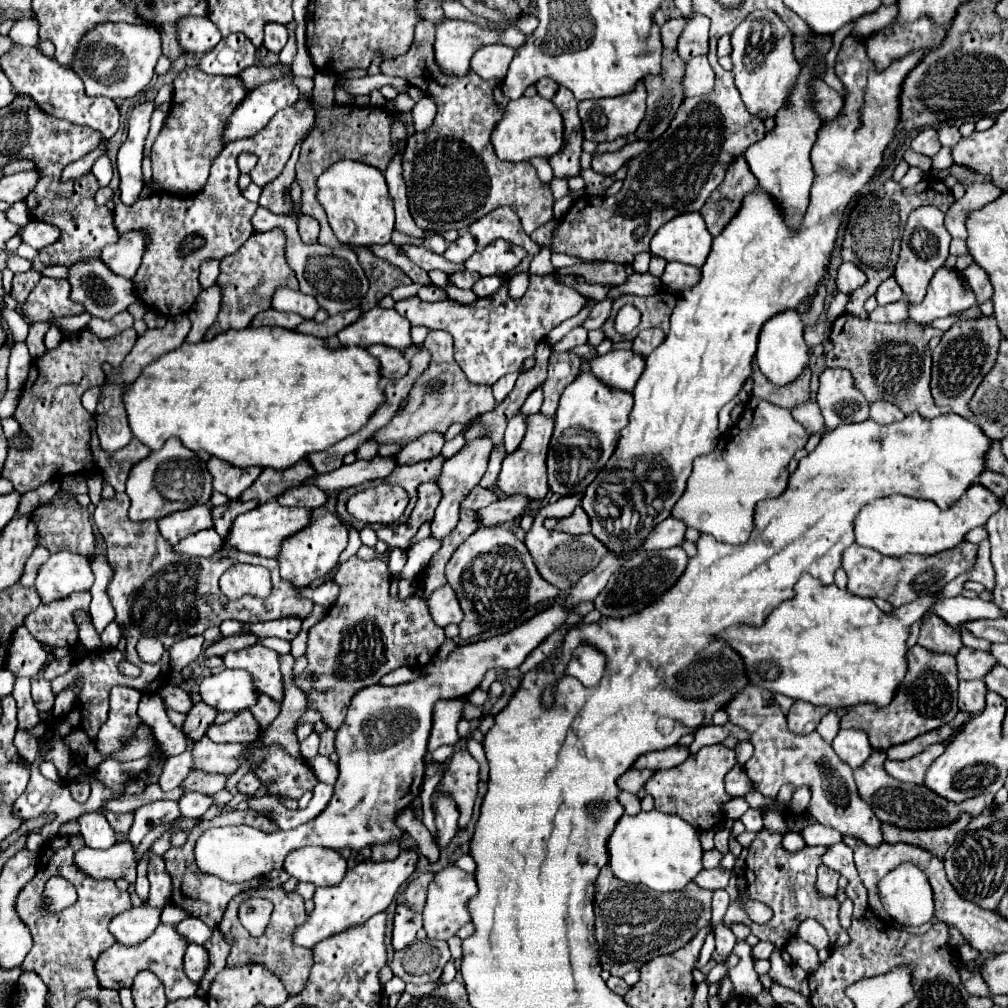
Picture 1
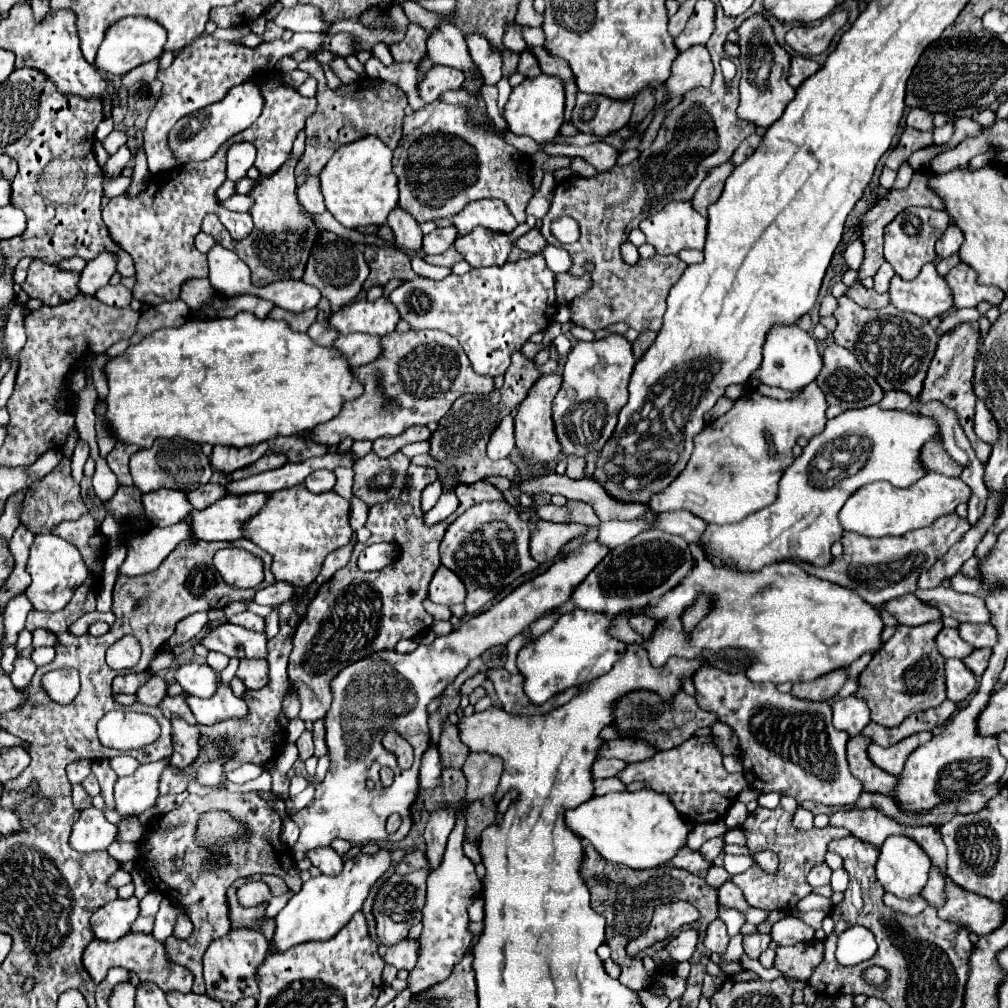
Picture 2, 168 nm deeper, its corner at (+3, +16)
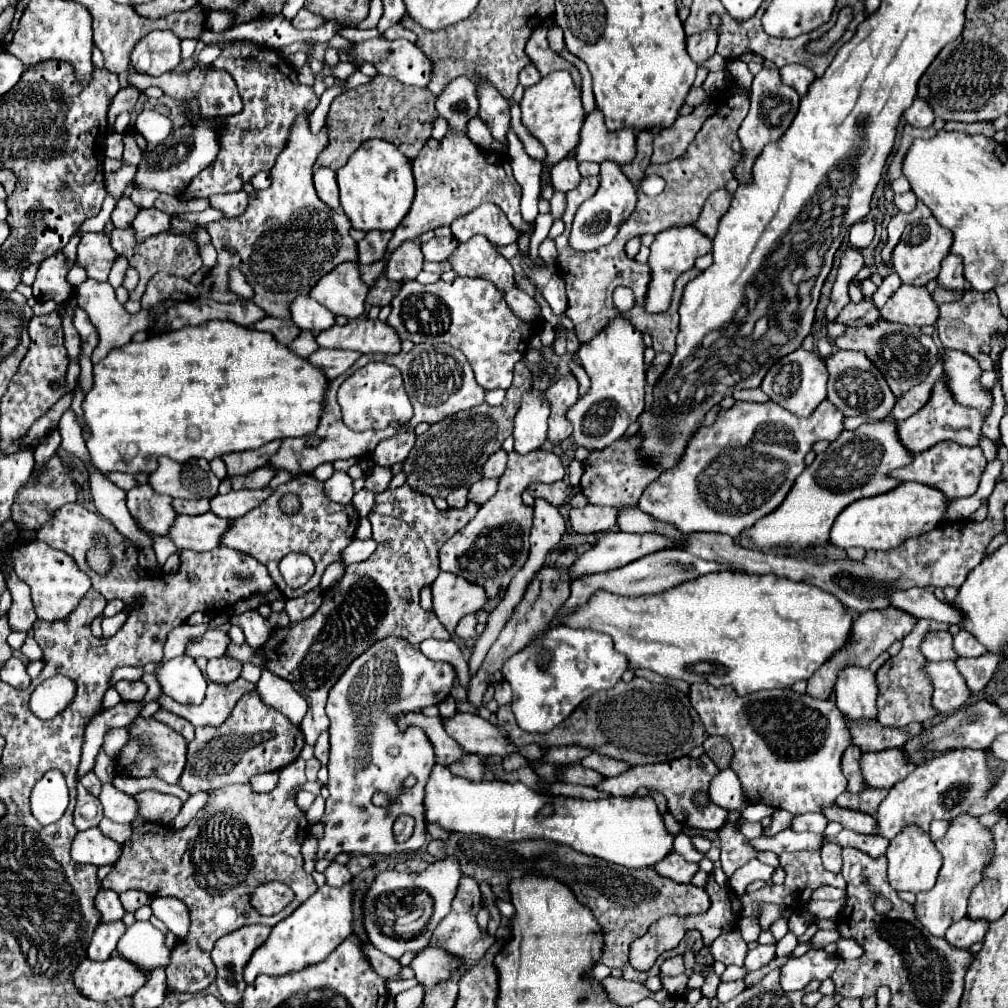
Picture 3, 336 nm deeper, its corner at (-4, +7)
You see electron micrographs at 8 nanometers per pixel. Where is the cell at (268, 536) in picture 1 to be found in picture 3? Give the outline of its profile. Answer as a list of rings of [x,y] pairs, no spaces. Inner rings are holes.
[[[214,513],[204,515],[180,515],[170,529],[170,537],[176,543],[180,551],[192,549],[192,551],[210,551],[220,547],[220,535],[224,535],[224,529],[228,529],[228,523],[232,525],[232,519],[216,517]]]

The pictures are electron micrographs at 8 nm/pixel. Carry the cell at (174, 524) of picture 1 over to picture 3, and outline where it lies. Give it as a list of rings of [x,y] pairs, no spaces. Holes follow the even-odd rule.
[[[150,485],[134,487],[128,491],[128,509],[138,523],[152,533],[166,535],[176,521],[176,513],[172,509],[172,497],[158,495]]]

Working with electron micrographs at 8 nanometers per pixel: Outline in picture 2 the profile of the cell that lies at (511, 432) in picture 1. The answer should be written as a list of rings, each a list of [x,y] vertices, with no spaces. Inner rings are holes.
[[[505,416],[497,430],[493,432],[489,444],[487,444],[487,456],[491,460],[501,460],[507,458],[515,448],[515,438],[513,438],[513,418]]]

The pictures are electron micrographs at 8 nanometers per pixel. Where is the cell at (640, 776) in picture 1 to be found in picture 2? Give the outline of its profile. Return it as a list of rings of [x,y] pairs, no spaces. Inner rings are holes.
[[[595,760],[591,766],[591,776],[593,778],[609,778],[609,776],[617,776],[617,772],[621,772],[621,768],[625,768],[623,760]]]

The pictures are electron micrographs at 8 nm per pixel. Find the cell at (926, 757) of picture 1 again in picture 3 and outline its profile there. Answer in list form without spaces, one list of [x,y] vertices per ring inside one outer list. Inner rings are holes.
[[[886,749],[878,753],[864,753],[860,759],[862,775],[868,787],[890,789],[898,781],[906,779],[916,765],[904,757],[904,749]]]

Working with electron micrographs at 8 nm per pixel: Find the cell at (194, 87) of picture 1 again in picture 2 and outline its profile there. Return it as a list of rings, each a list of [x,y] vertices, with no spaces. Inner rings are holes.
[[[293,34],[293,38],[289,42],[285,40],[271,40],[271,42],[261,42],[257,48],[247,48],[243,44],[233,44],[233,42],[225,42],[225,40],[215,40],[211,36],[199,36],[197,40],[193,40],[193,44],[187,44],[185,48],[181,48],[181,52],[175,54],[175,60],[169,68],[165,70],[157,70],[157,80],[163,82],[163,92],[161,98],[157,100],[149,120],[147,120],[147,128],[145,128],[145,154],[147,154],[147,162],[149,162],[149,172],[151,174],[163,174],[173,170],[177,164],[173,164],[173,154],[169,152],[167,146],[167,132],[169,128],[173,128],[173,124],[181,118],[187,116],[193,110],[205,108],[213,102],[219,102],[225,98],[225,94],[241,84],[247,82],[251,76],[265,72],[265,70],[273,70],[273,66],[287,54],[297,52],[299,48],[307,48],[309,52],[317,52],[317,50],[327,50],[335,56],[349,56],[349,54],[357,54],[357,42],[351,34]]]

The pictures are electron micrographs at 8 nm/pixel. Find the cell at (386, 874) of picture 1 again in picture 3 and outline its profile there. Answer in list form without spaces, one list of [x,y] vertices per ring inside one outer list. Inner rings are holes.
[[[346,883],[342,887],[322,885],[310,899],[306,899],[290,917],[280,921],[268,941],[256,949],[248,965],[244,967],[246,983],[254,983],[260,973],[266,975],[284,975],[290,971],[300,971],[312,963],[326,959],[350,933],[352,933],[352,901],[354,885]]]

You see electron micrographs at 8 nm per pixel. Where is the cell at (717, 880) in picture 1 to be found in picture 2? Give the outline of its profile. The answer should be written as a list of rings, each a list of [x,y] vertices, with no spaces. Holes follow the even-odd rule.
[[[687,846],[679,848],[677,854],[673,856],[673,860],[671,860],[669,864],[673,864],[675,868],[683,868],[683,870],[687,870],[687,872],[693,872],[693,874],[695,874],[695,872],[705,872],[705,870],[711,868],[711,862],[703,860],[703,856],[701,856],[699,852],[689,850]]]

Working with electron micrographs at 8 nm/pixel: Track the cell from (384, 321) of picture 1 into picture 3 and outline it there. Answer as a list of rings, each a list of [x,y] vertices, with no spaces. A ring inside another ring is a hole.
[[[356,319],[348,321],[346,325],[332,325],[324,329],[316,337],[320,347],[330,347],[330,349],[352,349],[360,353],[398,353],[400,351],[400,335],[384,321],[380,319]]]

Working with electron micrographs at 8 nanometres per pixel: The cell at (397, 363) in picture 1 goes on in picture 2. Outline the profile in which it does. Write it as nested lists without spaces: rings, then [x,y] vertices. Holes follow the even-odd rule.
[[[349,334],[349,336],[339,336],[333,342],[333,348],[337,348],[347,364],[361,366],[367,364],[369,360],[375,360],[375,356],[379,356],[381,346],[379,346],[379,338],[369,336],[369,334]]]

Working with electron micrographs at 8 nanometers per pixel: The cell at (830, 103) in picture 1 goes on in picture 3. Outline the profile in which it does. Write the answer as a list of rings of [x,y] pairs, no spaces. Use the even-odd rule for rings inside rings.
[[[786,65],[780,69],[780,77],[786,85],[794,87],[798,95],[804,95],[808,91],[808,85],[816,79],[812,69],[806,69],[804,65]]]

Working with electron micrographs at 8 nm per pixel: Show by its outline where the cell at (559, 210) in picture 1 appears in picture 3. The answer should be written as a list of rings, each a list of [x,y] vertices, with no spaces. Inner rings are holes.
[[[594,109],[584,119],[580,131],[580,145],[576,149],[576,161],[614,161],[618,165],[624,165],[630,163],[636,155],[634,143],[634,129],[620,129],[620,133],[612,133],[606,129],[602,113]]]

